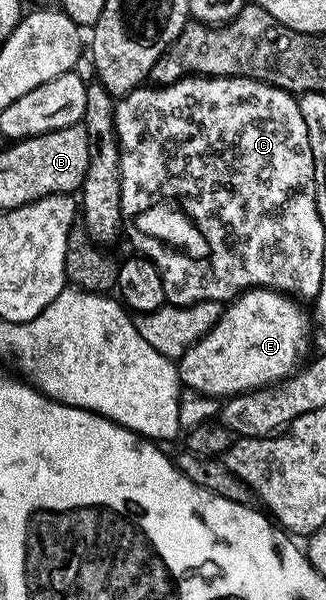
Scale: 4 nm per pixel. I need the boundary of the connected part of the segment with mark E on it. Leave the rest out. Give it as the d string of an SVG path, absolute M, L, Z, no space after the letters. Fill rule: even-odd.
M245 290L226 305L212 329L178 359L182 385L205 396L230 398L274 385L293 374L305 340L305 318L299 306L296 299L278 290Z

